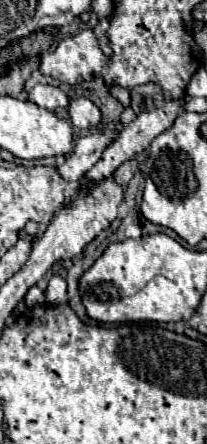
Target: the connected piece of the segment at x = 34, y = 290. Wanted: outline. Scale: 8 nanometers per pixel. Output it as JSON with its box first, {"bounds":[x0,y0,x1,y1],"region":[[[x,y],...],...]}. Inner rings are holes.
{"bounds":[24,285,44,307],"region":[[[34,285],[34,287],[30,287],[28,289],[28,293],[26,293],[26,297],[24,297],[24,303],[26,303],[26,307],[36,307],[36,305],[42,305],[44,303],[44,293],[42,293],[42,289],[38,287],[38,285]]]}

